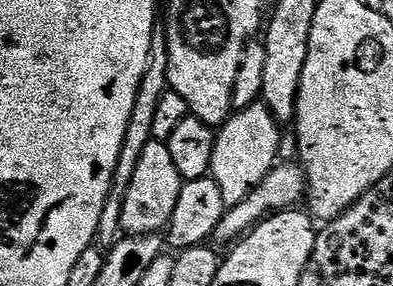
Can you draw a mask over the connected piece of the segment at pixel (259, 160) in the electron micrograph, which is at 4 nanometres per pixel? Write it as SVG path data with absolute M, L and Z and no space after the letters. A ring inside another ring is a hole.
M259 101L248 105L248 109L243 111L234 111L230 118L217 128L214 137L214 148L212 149L212 165L210 166L210 175L220 185L220 194L224 197L227 208L234 207L279 162L278 150L282 147L282 135L280 124L274 120L272 113L266 104Z

